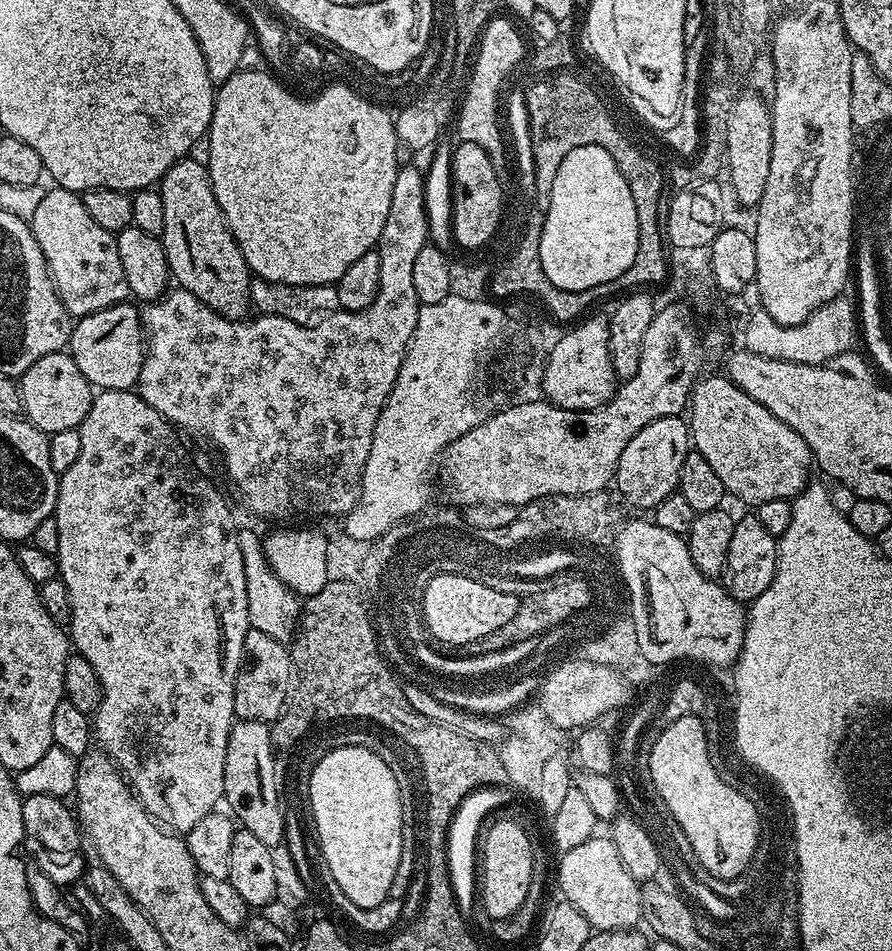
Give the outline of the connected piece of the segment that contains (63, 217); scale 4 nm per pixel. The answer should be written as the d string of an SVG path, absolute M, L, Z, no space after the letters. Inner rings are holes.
M59 186L49 187L38 210L34 210L30 223L34 238L46 258L54 290L69 317L89 316L129 299L126 273L118 259L115 235L102 230L102 226L90 218L83 199L77 193Z

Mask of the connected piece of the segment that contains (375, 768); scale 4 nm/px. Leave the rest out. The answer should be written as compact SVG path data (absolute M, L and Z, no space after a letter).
M346 746L328 752L317 765L309 778L307 807L317 823L320 839L320 852L324 858L326 871L332 875L331 883L358 906L378 906L390 894L390 882L394 882L394 873L402 867L402 803L399 801L398 782L369 748Z

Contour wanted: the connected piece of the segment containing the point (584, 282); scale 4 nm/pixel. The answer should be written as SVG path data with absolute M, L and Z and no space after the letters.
M578 146L570 150L566 158L562 158L562 166L558 166L554 190L546 202L543 218L539 244L542 270L546 270L546 278L550 278L550 282L562 290L577 292L602 286L626 274L638 254L638 213L634 211L634 198L630 198L630 186L626 186L622 170L618 170L614 158L610 158L602 146Z

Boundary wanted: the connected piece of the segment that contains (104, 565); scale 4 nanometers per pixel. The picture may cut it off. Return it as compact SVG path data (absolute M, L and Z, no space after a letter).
M97 391L92 397L90 410L86 414L84 421L80 423L78 431L82 438L82 450L79 451L78 459L74 461L74 466L70 466L70 470L61 472L58 476L60 485L58 486L58 494L56 495L56 510L54 513L58 522L58 554L56 555L56 562L58 565L58 578L66 586L66 590L70 594L70 610L72 611L70 621L71 647L75 649L79 656L86 658L86 662L90 662L90 666L94 668L94 674L98 676L98 682L102 690L100 705L98 705L94 713L94 740L103 752L115 762L116 769L128 781L128 787L140 799L140 805L144 807L144 811L165 829L171 830L176 834L187 834L194 826L198 826L198 822L202 822L202 818L206 818L206 814L213 812L217 805L224 799L226 742L230 738L230 730L232 729L236 715L236 711L234 710L234 685L236 684L236 675L239 674L244 662L244 643L246 642L246 634L250 627L248 622L248 599L246 598L246 578L244 577L244 567L242 566L242 550L240 549L238 527L236 528L236 520L232 517L232 512L228 509L228 504L224 501L223 494L196 469L195 462L188 457L188 452L184 449L183 442L179 440L181 437L178 435L177 429L169 424L162 414L158 414L158 410L154 410L154 406L146 403L135 391Z

